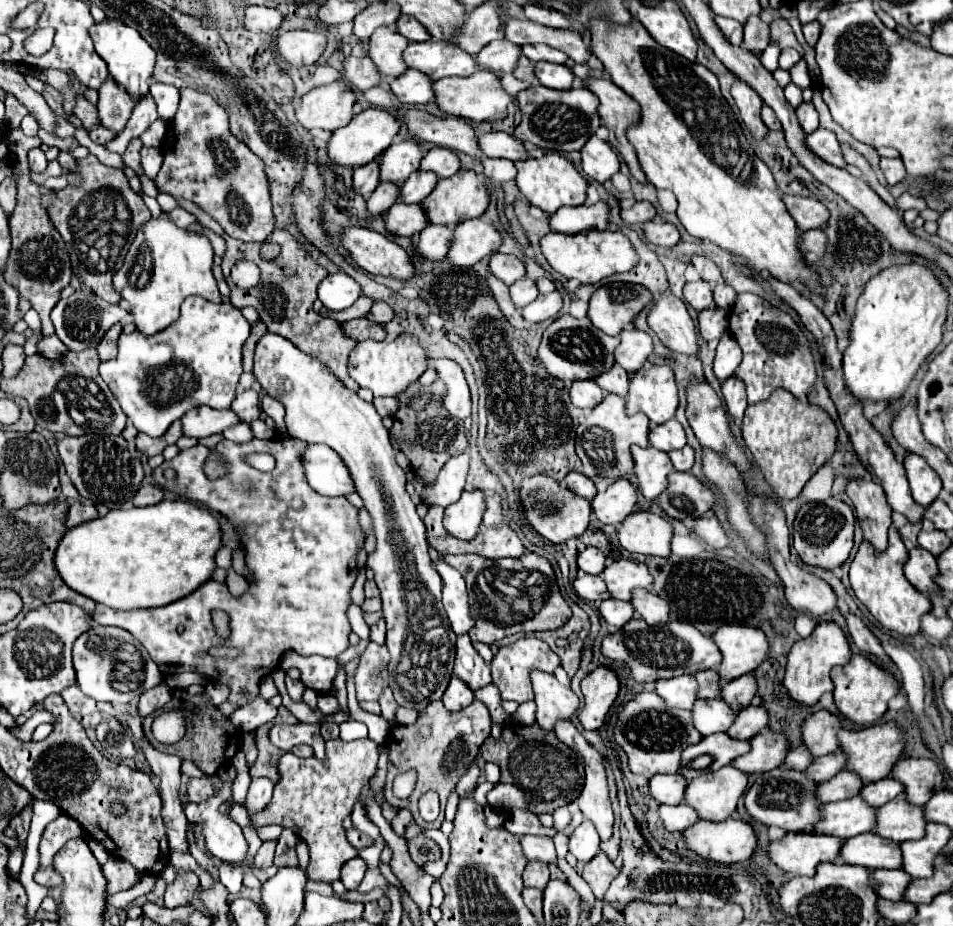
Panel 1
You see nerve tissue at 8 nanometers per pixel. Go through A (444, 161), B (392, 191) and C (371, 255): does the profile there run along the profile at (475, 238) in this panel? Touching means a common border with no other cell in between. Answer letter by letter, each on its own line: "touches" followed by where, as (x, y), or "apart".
A: apart
B: apart
C: apart

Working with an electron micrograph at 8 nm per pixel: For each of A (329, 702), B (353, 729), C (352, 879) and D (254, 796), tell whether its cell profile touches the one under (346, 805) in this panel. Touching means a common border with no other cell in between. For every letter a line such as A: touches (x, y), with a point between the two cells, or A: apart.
A: apart
B: touches (353, 740)
C: touches (344, 863)
D: touches (268, 803)

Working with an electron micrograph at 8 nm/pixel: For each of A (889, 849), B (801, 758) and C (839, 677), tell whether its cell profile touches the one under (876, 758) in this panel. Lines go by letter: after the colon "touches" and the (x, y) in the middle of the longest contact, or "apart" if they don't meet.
A: apart
B: apart
C: touches (870, 725)

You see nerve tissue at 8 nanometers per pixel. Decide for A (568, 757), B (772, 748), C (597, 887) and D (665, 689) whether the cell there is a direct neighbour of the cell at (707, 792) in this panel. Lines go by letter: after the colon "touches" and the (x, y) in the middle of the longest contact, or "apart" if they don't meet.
A: apart
B: touches (739, 769)
C: apart
D: apart

